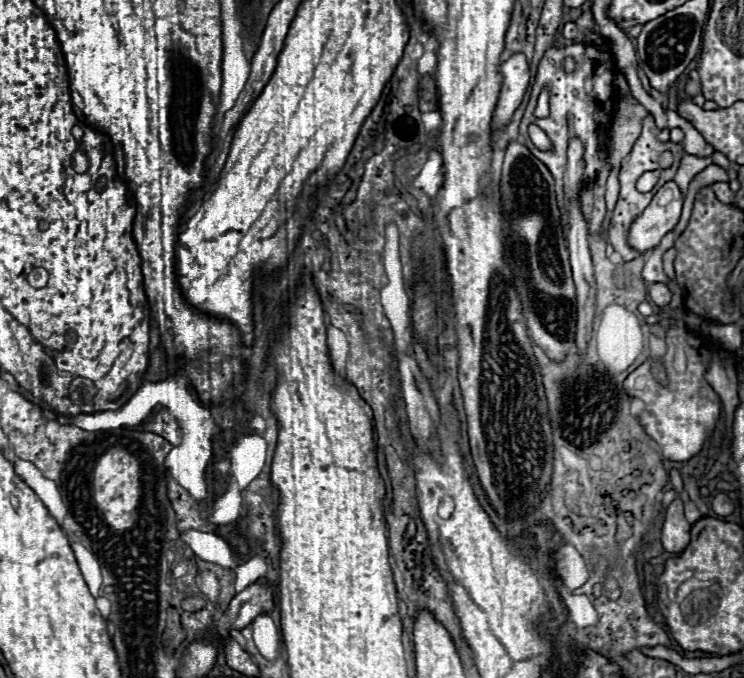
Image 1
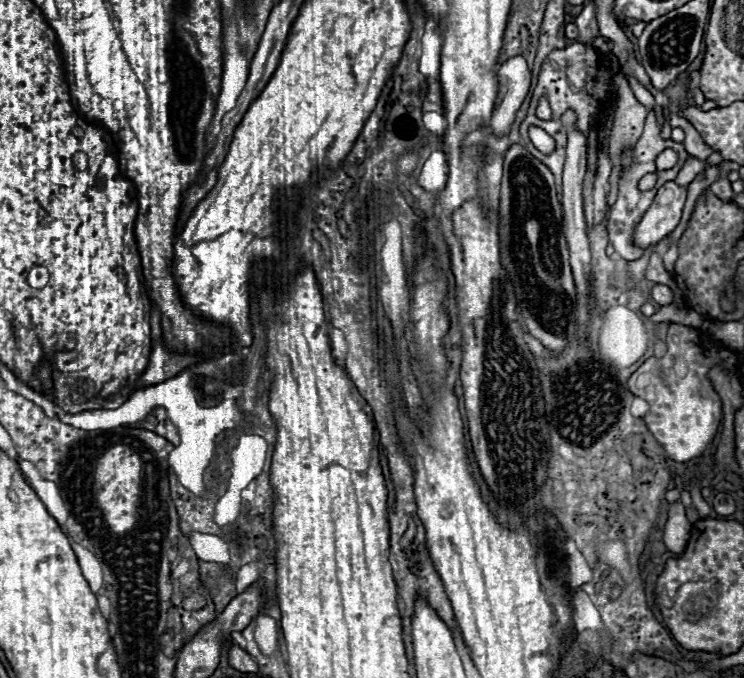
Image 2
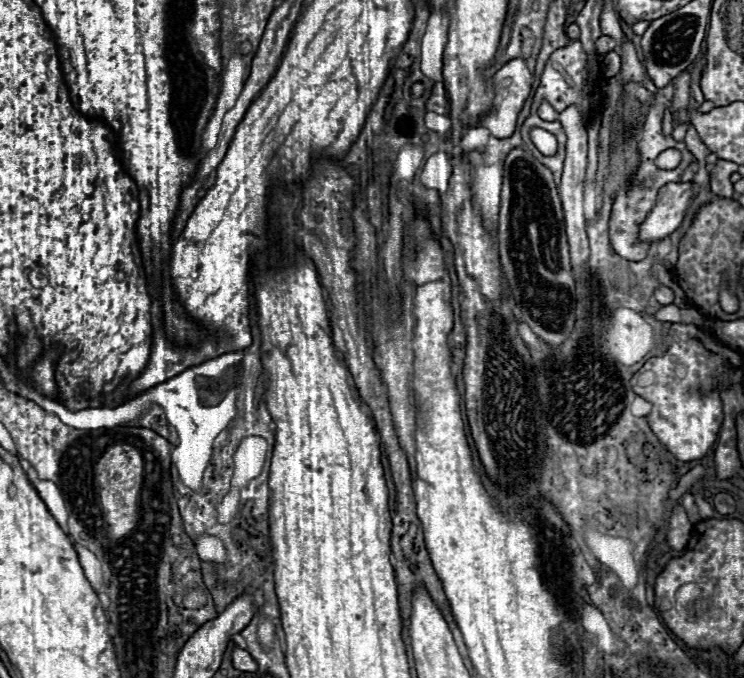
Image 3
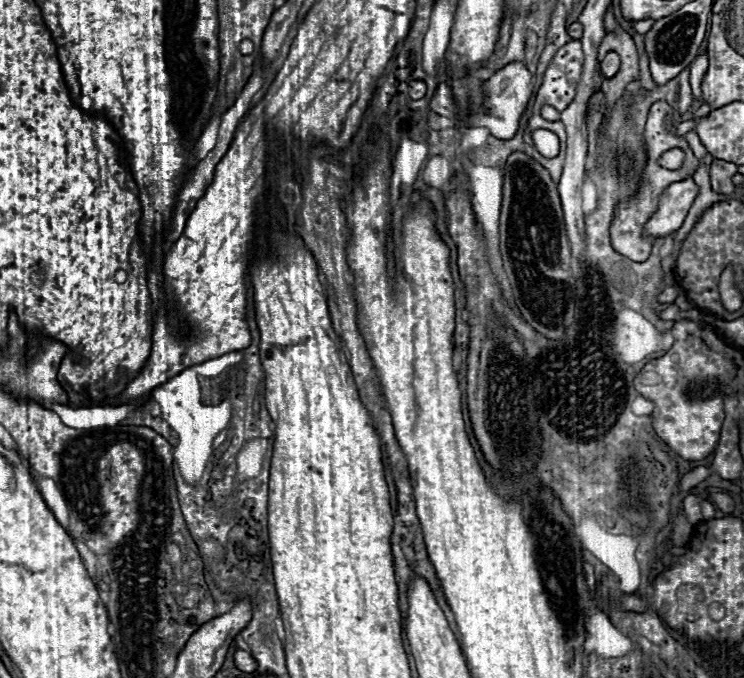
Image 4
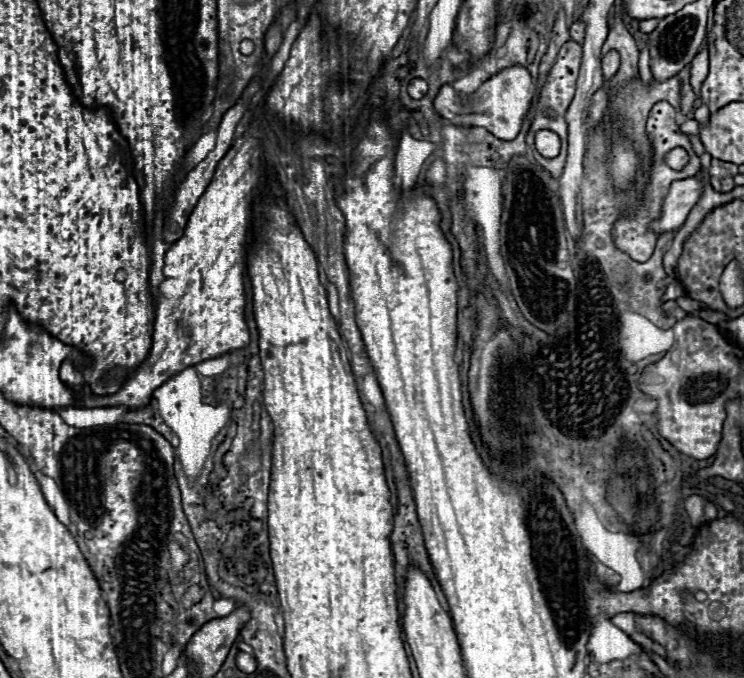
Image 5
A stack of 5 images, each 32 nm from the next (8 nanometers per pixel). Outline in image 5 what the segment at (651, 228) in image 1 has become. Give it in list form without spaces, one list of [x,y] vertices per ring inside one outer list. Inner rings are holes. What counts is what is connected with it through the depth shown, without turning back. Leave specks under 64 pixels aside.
[[[696,176],[676,180],[670,186],[668,196],[664,198],[662,216],[656,222],[652,222],[652,230],[662,234],[662,232],[668,232],[668,230],[680,228],[686,222],[690,210],[700,200],[702,192],[704,192],[704,182],[698,180]]]

